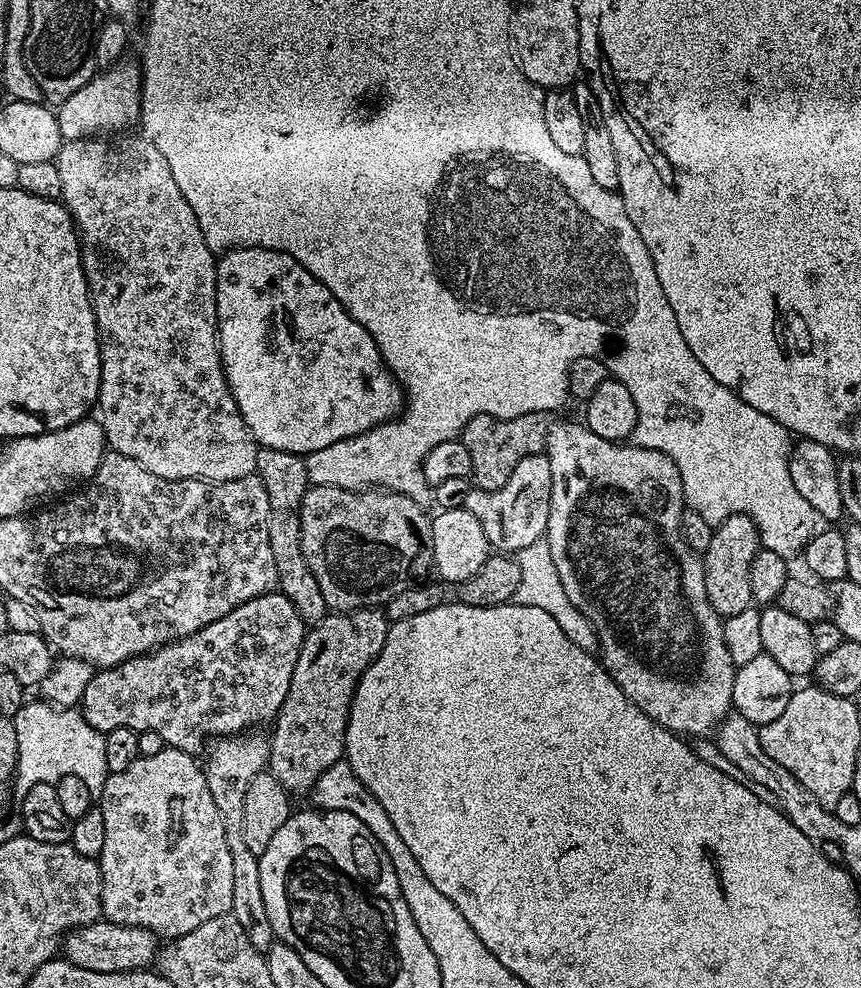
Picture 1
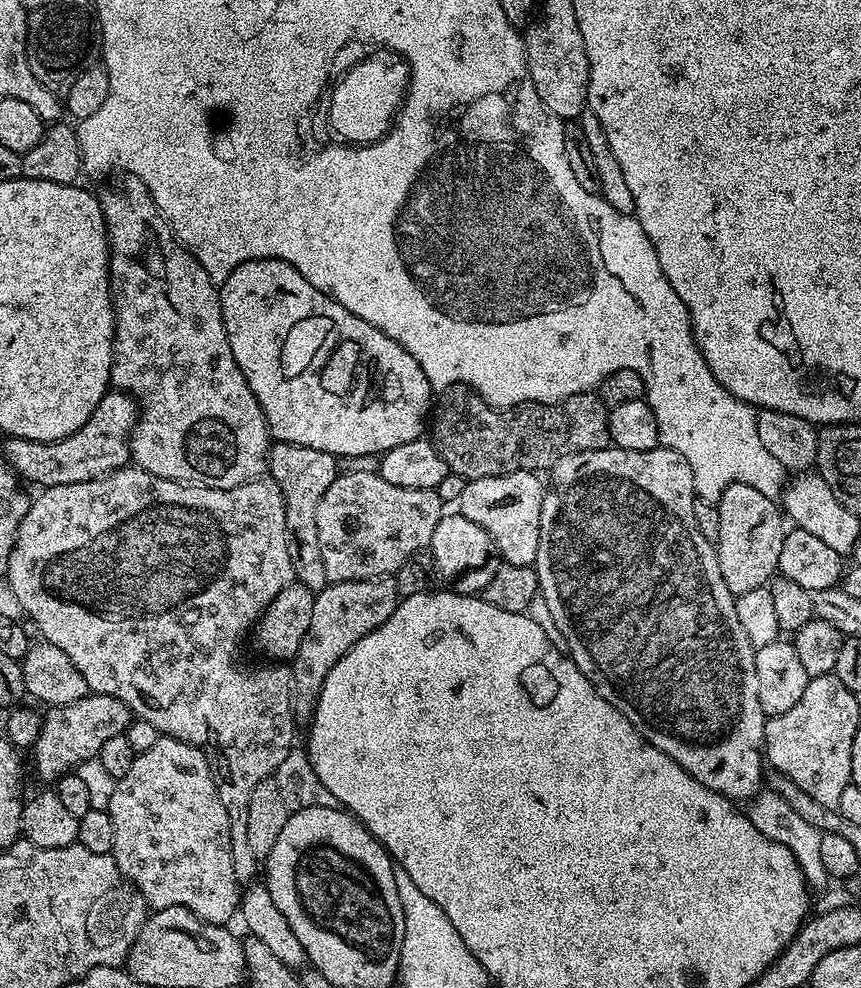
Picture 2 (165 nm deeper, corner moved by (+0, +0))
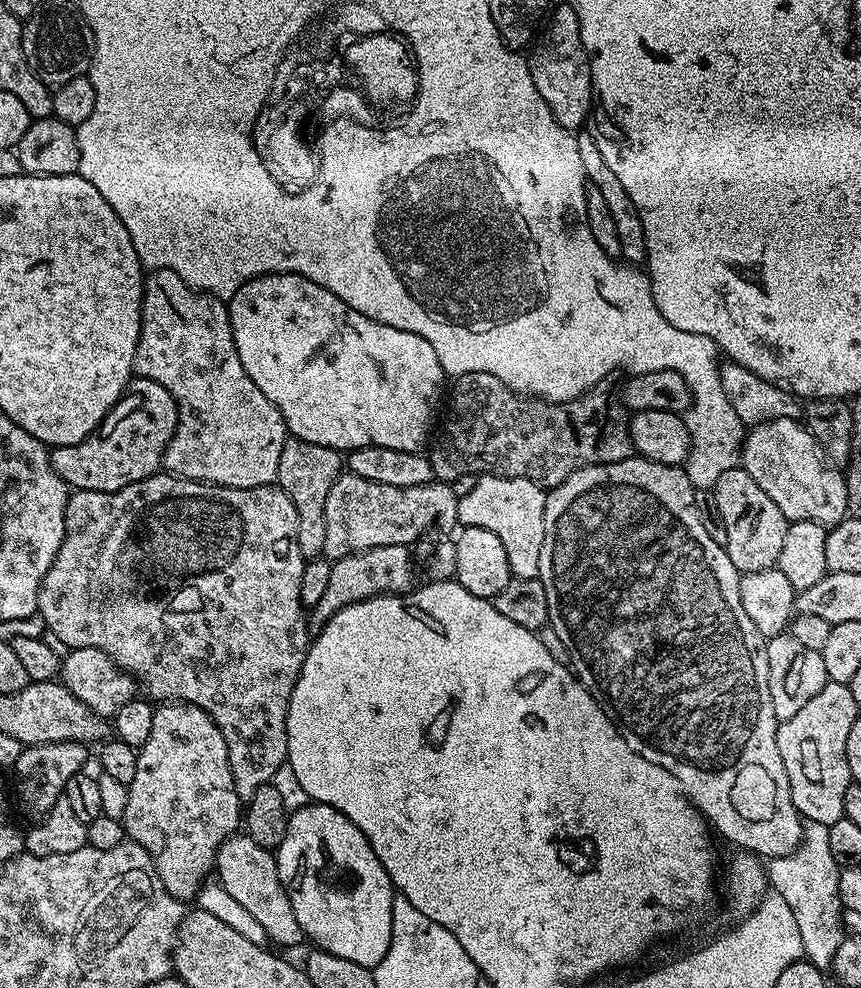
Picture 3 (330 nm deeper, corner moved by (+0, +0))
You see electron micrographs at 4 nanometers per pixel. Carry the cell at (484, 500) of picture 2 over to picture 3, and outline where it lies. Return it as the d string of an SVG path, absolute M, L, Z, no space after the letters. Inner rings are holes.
M513 476L479 477L470 494L456 502L456 518L463 527L481 528L495 534L506 549L506 562L517 580L537 579L540 574L542 538L546 538L546 498L548 492L526 478Z

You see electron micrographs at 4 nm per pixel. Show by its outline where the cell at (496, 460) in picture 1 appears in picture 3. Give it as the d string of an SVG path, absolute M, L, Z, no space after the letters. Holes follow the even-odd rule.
M471 372L455 377L452 397L447 397L448 417L440 437L431 445L430 459L432 475L437 481L451 482L462 478L462 474L475 474L476 477L513 476L526 478L545 490L556 488L570 474L588 464L613 464L629 459L633 455L630 426L630 413L620 399L615 379L600 380L594 387L575 396L573 400L549 402L521 396L509 390L494 374Z

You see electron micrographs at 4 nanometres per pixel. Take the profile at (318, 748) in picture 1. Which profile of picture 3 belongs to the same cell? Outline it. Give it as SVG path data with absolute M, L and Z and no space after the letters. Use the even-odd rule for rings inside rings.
M407 544L374 546L364 552L355 552L340 560L331 561L331 565L330 583L310 612L311 623L316 626L323 626L330 617L338 614L338 610L354 602L369 600L372 596L411 592L418 584L418 572L412 563L412 554Z

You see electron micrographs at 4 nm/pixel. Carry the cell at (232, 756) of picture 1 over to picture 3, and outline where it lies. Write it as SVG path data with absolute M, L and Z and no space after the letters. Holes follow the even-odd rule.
M157 474L142 482L122 486L122 490L117 492L76 490L68 497L64 541L46 578L42 578L36 610L39 619L44 619L45 626L65 644L65 649L102 650L123 672L129 672L138 681L145 697L156 702L193 704L206 710L218 726L222 738L226 738L230 770L234 774L234 790L242 802L247 802L254 798L254 793L261 786L272 783L274 774L288 759L286 710L290 706L290 694L302 670L310 643L306 605L300 601L302 570L306 563L306 556L300 553L300 536L302 529L298 526L298 510L294 510L294 502L279 486L224 488L221 484L205 484L199 480L185 480L182 476Z

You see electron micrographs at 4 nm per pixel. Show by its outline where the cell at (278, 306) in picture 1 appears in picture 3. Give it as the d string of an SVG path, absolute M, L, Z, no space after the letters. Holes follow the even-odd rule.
M272 272L269 276L253 276L250 282L243 284L232 299L227 301L228 317L232 323L232 333L234 334L234 346L238 346L238 358L250 374L254 386L274 402L274 406L282 414L284 427L295 439L314 442L318 446L326 446L337 450L351 450L362 446L386 446L390 450L406 450L407 452L421 451L429 443L428 431L432 428L432 415L436 412L436 407L441 407L440 391L444 388L446 373L438 362L438 354L426 338L422 338L413 332L398 330L394 326L379 324L377 320L366 318L358 314L342 298L330 294L322 286L310 282L305 276L295 276L292 272Z

